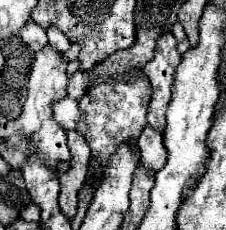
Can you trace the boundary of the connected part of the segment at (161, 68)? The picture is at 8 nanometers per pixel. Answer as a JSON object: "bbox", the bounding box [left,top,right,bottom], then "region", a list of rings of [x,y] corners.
{"bbox":[142,33,182,131],"region":[[[166,33],[164,37],[160,37],[160,41],[156,45],[154,59],[142,67],[142,73],[148,77],[148,81],[152,85],[148,123],[156,131],[164,131],[164,125],[166,125],[164,113],[166,113],[166,107],[170,101],[170,85],[174,81],[174,73],[180,63],[180,57],[182,57],[176,51],[176,45],[178,45],[178,41],[174,39],[174,35]]]}

